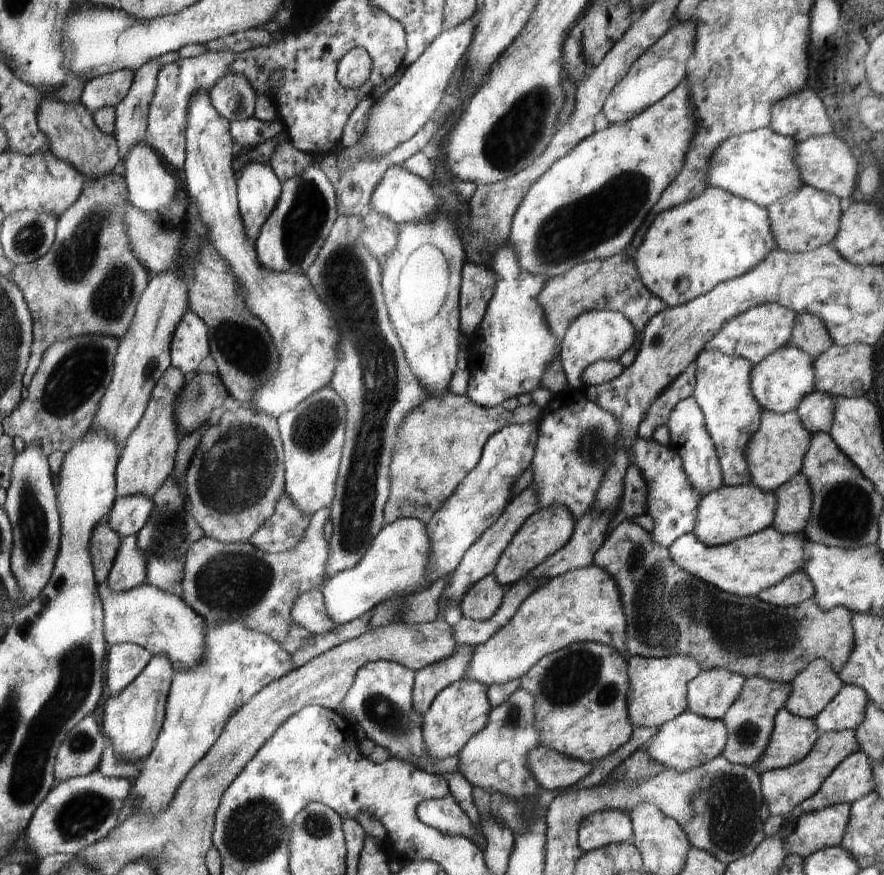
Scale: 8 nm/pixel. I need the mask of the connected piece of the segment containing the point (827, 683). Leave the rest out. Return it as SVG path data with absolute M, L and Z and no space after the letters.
M816 658L815 661L810 662L790 684L792 692L791 696L788 697L786 710L788 710L790 714L808 719L818 717L819 714L827 708L830 702L838 696L840 689L844 686L842 677L838 672L832 670L831 664L826 662L823 658Z

